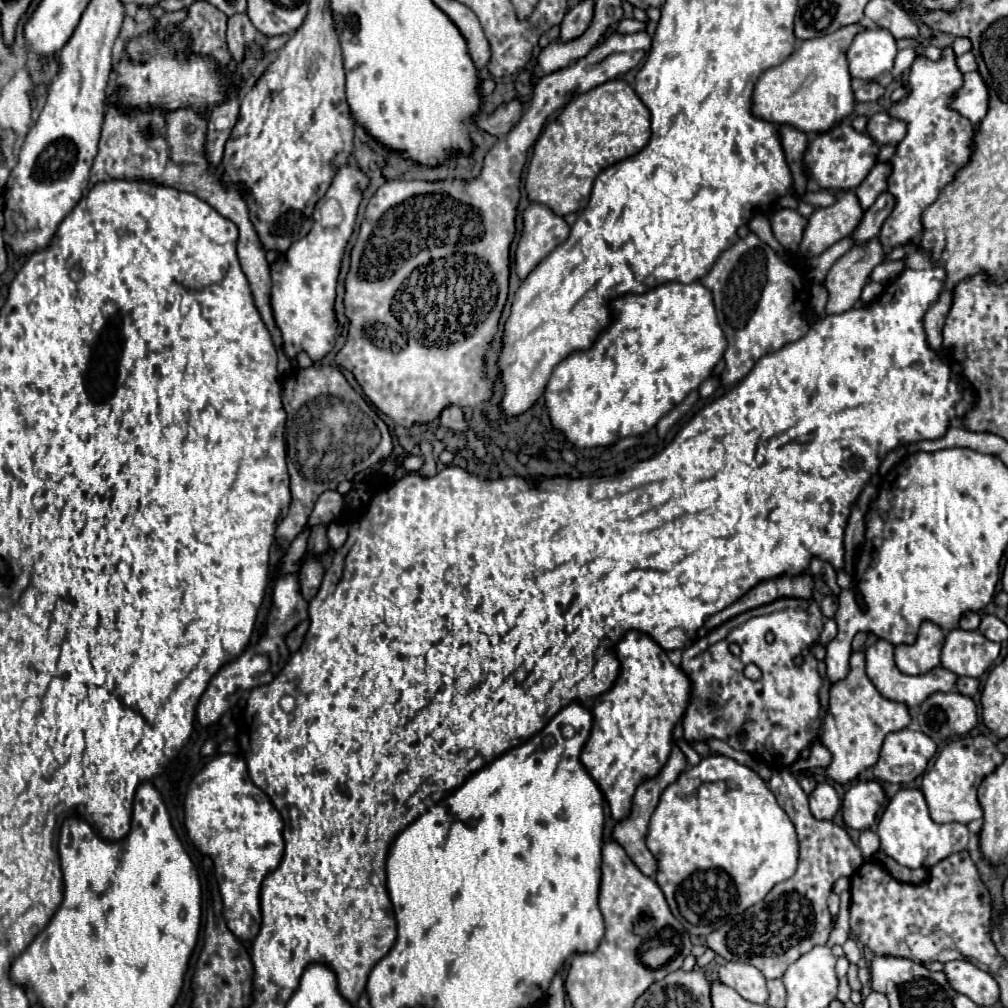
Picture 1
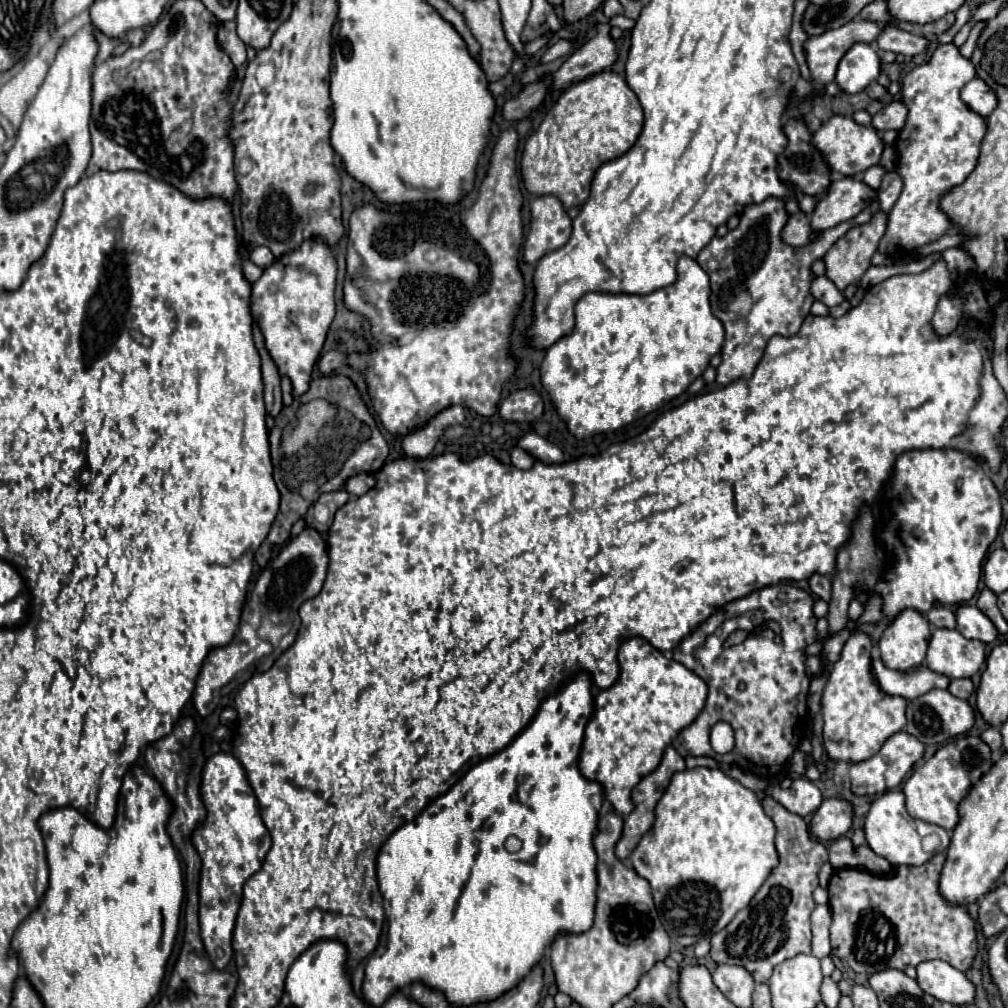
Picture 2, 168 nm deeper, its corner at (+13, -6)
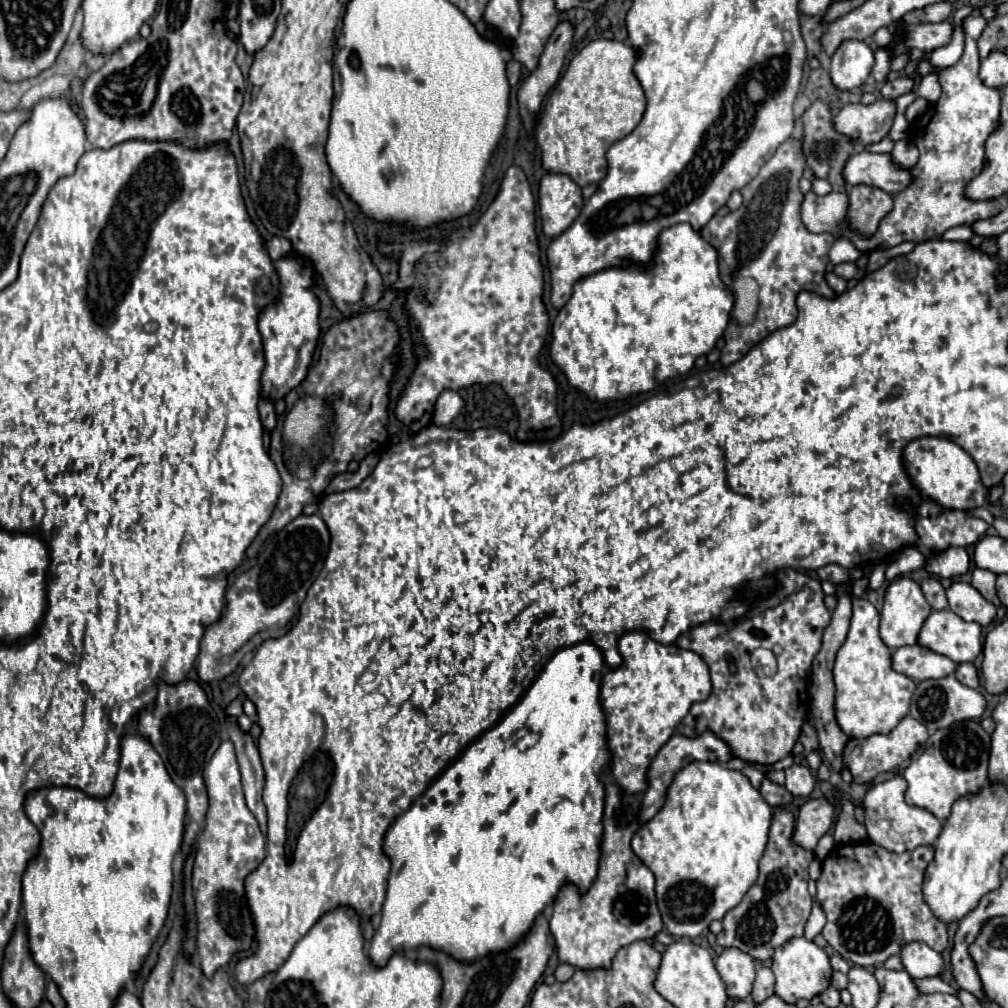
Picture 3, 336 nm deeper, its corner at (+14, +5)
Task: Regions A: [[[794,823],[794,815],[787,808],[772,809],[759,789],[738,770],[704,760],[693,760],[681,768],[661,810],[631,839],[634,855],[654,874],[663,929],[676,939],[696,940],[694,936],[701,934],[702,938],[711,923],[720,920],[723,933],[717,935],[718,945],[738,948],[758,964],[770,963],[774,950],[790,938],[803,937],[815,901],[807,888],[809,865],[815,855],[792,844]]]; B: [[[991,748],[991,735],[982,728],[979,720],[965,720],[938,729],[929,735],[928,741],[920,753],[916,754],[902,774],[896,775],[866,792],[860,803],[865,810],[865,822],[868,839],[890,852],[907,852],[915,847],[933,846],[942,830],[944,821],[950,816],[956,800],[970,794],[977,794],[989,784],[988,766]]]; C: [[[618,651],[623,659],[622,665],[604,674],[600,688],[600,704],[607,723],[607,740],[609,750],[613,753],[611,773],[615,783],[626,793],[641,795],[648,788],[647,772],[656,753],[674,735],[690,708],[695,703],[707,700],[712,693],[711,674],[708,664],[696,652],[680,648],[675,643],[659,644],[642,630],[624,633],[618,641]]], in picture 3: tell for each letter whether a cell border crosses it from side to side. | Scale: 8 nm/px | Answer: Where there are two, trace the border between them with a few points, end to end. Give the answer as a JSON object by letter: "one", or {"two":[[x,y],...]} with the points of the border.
{"A":{"two":[[774,810],[768,825],[765,847],[757,865],[757,878],[721,921]]},"B":{"two":[[902,774],[901,776],[906,783],[904,800],[910,805],[925,807],[943,822]]},"C":"one"}

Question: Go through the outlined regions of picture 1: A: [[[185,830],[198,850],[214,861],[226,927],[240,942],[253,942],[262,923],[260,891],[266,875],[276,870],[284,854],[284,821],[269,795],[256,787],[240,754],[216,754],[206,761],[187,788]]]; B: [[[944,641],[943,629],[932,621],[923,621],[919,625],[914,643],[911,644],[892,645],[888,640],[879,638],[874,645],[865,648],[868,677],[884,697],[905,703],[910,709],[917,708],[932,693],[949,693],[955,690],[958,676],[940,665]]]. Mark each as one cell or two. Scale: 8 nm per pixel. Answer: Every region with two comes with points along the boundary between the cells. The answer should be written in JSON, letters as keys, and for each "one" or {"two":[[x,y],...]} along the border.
{"A":"one","B":{"two":[[895,645],[893,647],[895,664],[907,674],[921,674],[937,664],[939,665]]}}

